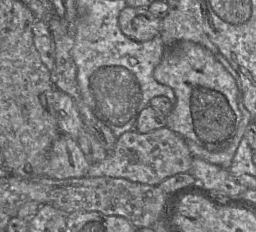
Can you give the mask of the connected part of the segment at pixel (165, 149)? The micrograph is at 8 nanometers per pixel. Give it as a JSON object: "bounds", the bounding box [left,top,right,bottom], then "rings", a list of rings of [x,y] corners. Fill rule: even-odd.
{"bounds":[87,127,192,186],"rings":[[[166,127],[149,133],[132,130],[116,139],[114,149],[107,153],[104,160],[90,165],[87,176],[124,178],[137,183],[158,186],[173,175],[189,172],[192,158],[185,139]]]}

